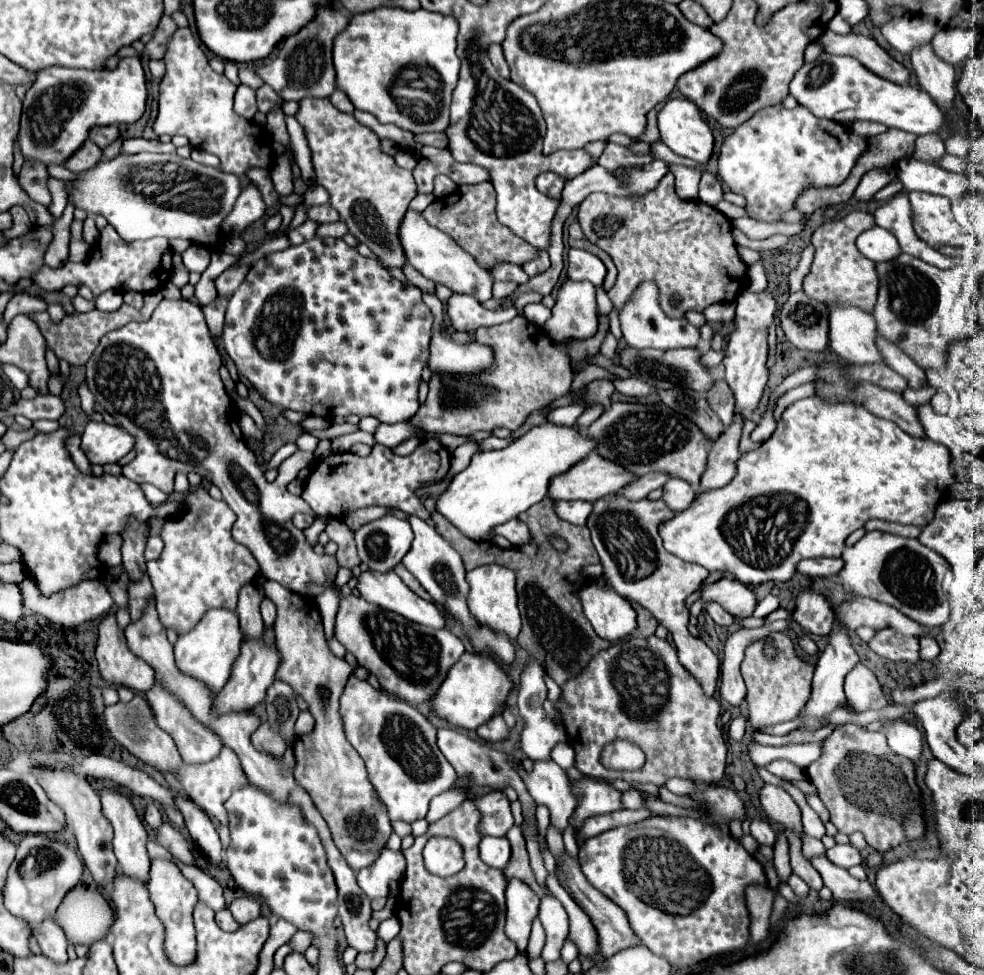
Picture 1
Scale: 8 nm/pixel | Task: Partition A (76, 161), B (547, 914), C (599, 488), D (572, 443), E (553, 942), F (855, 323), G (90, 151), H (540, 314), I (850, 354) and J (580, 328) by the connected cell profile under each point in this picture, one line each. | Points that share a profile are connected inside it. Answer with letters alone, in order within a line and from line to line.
A G
B E
C
D
F I
H
J

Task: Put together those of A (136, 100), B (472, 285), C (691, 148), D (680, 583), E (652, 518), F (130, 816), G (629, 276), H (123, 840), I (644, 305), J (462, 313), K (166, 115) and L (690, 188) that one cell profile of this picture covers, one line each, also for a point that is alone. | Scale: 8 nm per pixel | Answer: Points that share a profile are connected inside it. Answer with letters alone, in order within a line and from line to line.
A
B
C
D E
F H
G
I
J
K
L

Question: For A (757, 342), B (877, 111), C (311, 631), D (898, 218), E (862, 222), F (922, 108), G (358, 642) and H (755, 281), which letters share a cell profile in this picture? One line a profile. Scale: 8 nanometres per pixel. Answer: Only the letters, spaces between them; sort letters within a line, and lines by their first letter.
A
B F
C
D
E
G
H

